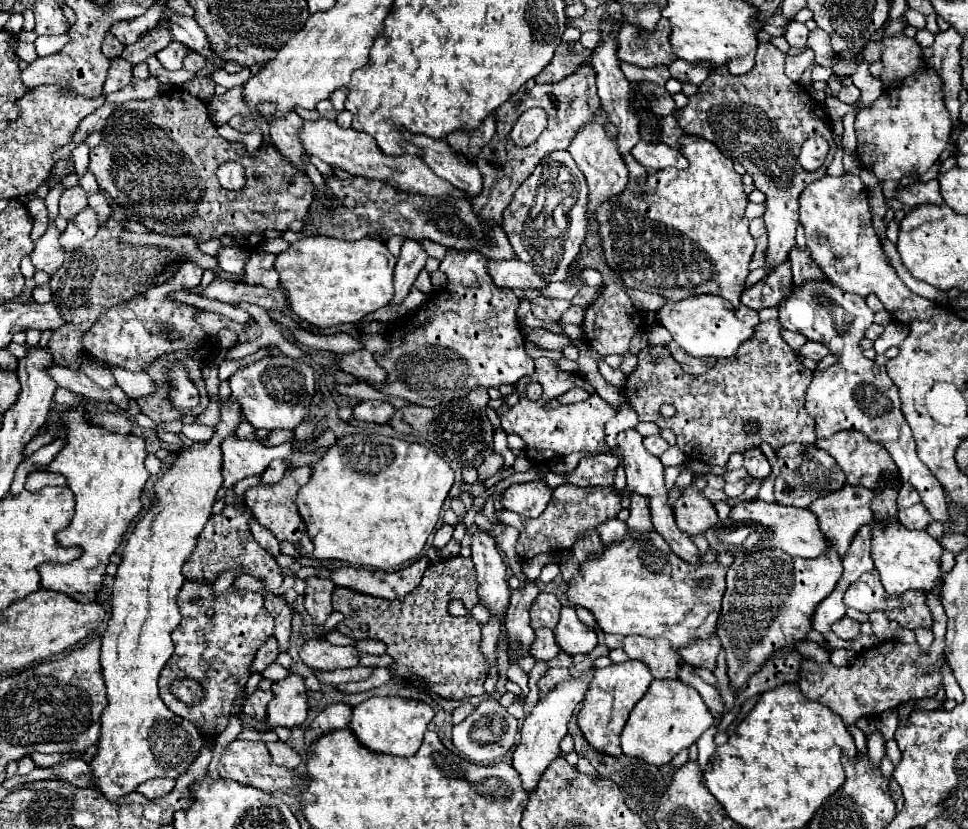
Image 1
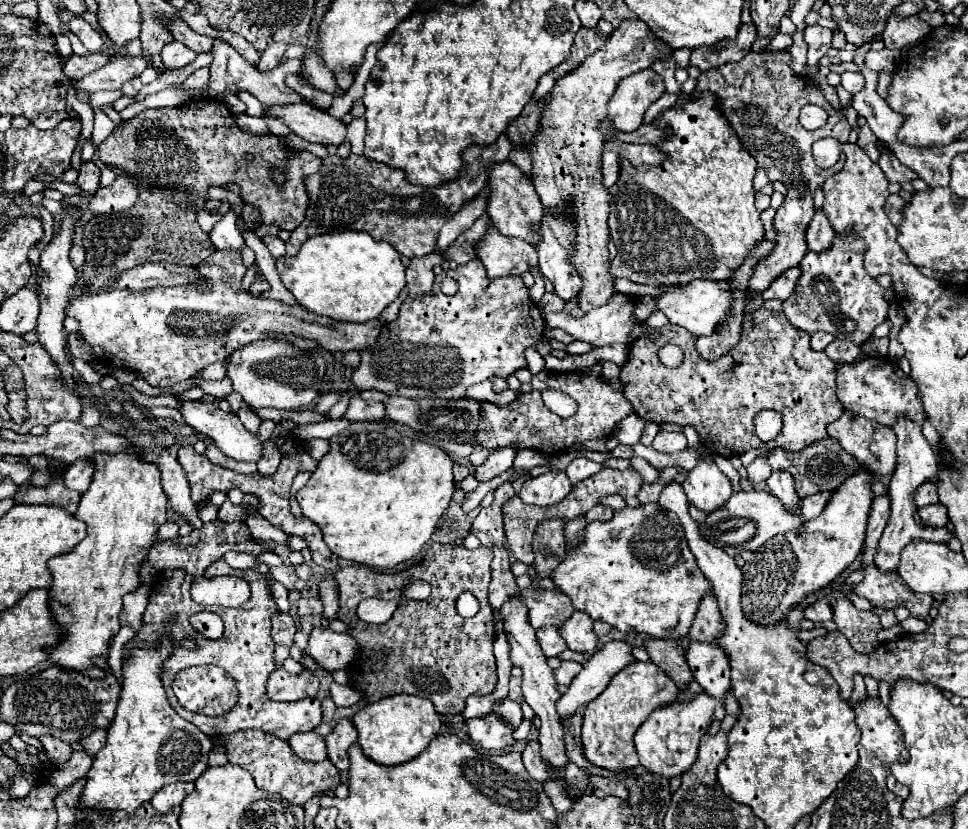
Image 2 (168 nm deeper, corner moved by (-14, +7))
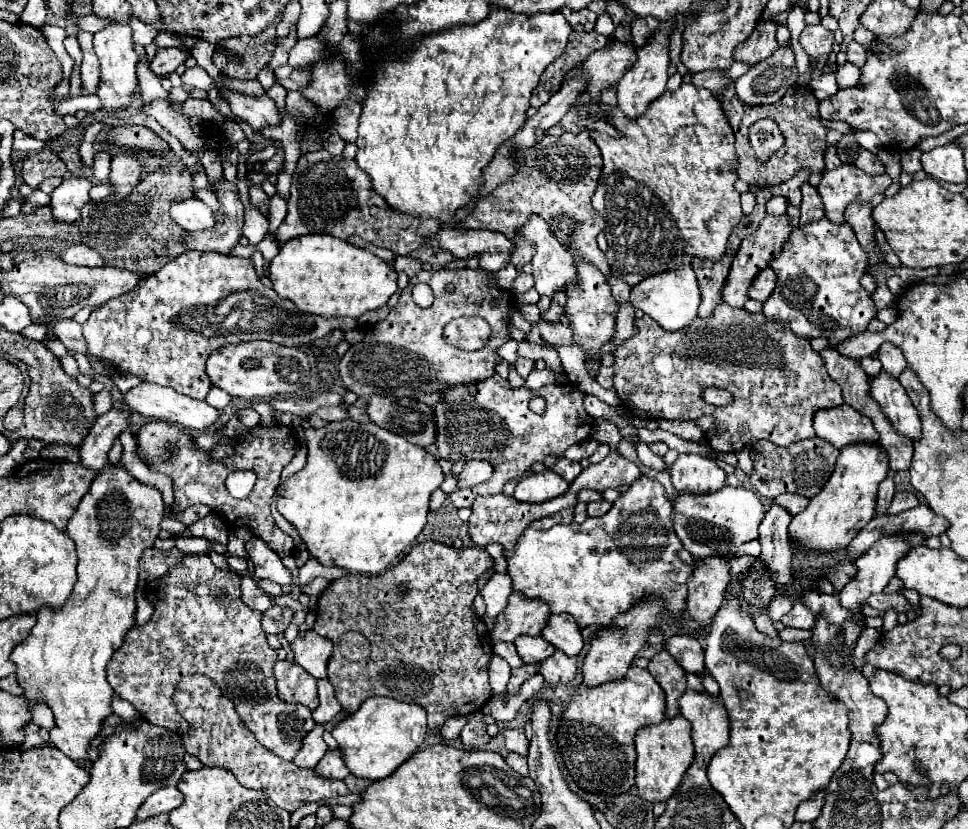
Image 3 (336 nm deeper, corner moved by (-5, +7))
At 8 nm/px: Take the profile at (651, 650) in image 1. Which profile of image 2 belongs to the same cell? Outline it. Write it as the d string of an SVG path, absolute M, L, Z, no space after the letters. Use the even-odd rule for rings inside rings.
M650 638L644 642L644 648L656 666L660 666L680 688L686 688L692 680L692 672L686 664L686 652L678 642Z

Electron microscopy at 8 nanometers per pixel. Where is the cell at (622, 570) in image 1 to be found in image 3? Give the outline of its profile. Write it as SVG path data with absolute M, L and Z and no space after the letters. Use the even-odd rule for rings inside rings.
M641 474L625 494L621 494L617 498L617 502L613 504L613 508L601 516L601 518L587 518L583 524L559 524L559 526L553 526L549 530L537 530L537 528L525 528L523 534L519 536L519 542L515 544L513 550L503 550L503 556L507 558L507 574L511 576L513 580L513 592L519 592L523 598L537 598L537 600L543 600L549 610L553 614L571 614L577 624L581 628L587 628L587 626L599 626L599 628L607 628L613 624L613 618L617 614L623 614L627 612L639 598L643 596L649 596L649 594L657 594L665 600L665 612L661 616L661 622L667 622L667 620L673 620L677 612L681 612L683 604L685 604L685 598L687 598L687 578L691 576L691 568L693 568L693 556L683 548L683 544L679 544L679 538L675 536L675 530L671 526L671 512L673 512L673 506L671 502L667 500L667 494L665 494L665 488L655 480L655 478L647 478L645 474Z

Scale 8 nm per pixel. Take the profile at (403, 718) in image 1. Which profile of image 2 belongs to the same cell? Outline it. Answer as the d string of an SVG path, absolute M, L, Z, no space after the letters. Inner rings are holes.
M396 694L386 696L384 700L366 704L354 718L352 724L358 730L358 744L364 748L364 754L378 764L402 764L416 758L430 740L440 732L440 714L434 710L434 704L426 698Z

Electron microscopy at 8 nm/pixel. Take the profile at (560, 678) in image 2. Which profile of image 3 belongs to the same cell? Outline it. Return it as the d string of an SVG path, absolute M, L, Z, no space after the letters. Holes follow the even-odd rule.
M557 650L539 664L539 672L549 684L567 684L577 674L577 658L571 658L565 652Z

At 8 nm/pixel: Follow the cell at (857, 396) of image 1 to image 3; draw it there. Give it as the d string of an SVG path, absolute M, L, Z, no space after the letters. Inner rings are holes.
M815 220L807 224L807 228L795 228L791 236L785 240L781 254L771 260L769 268L777 274L777 286L767 302L763 302L763 314L787 328L791 328L795 334L803 338L817 338L823 336L831 342L831 346L837 346L837 342L847 340L849 336L857 332L865 332L871 318L875 318L877 310L869 296L869 292L859 284L861 276L867 270L867 256L861 250L855 232L847 224L831 224L831 220Z

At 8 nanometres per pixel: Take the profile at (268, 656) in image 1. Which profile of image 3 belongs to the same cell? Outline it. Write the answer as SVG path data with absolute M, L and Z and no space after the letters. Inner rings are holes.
M273 606L263 614L263 630L265 634L283 634L287 624L293 620L293 610L283 606Z

